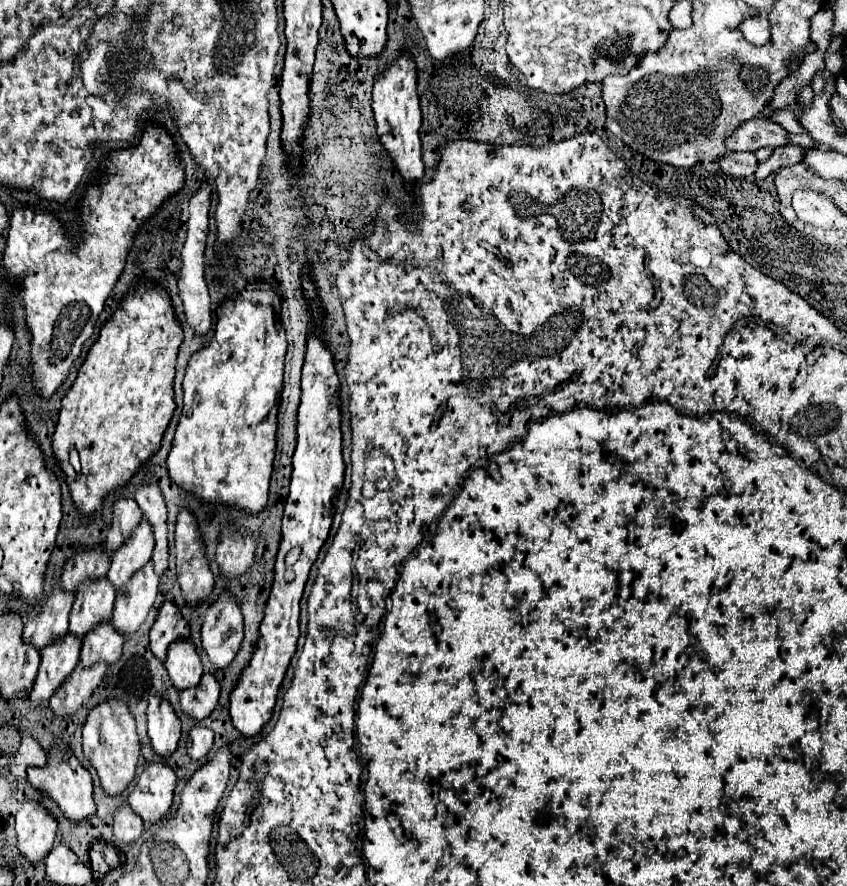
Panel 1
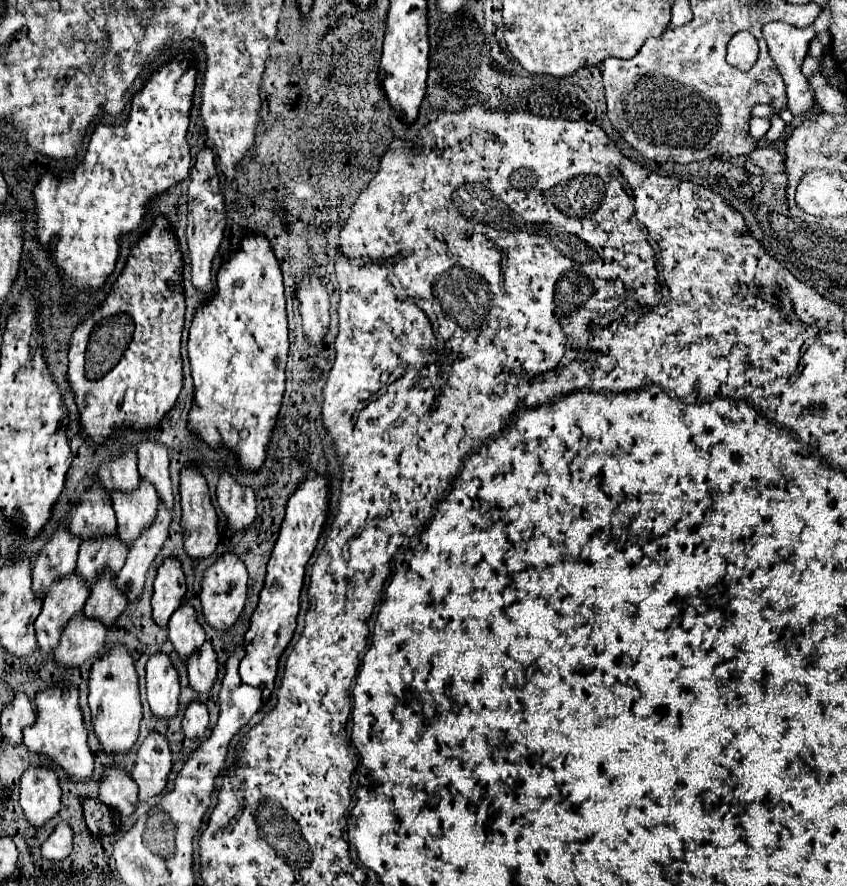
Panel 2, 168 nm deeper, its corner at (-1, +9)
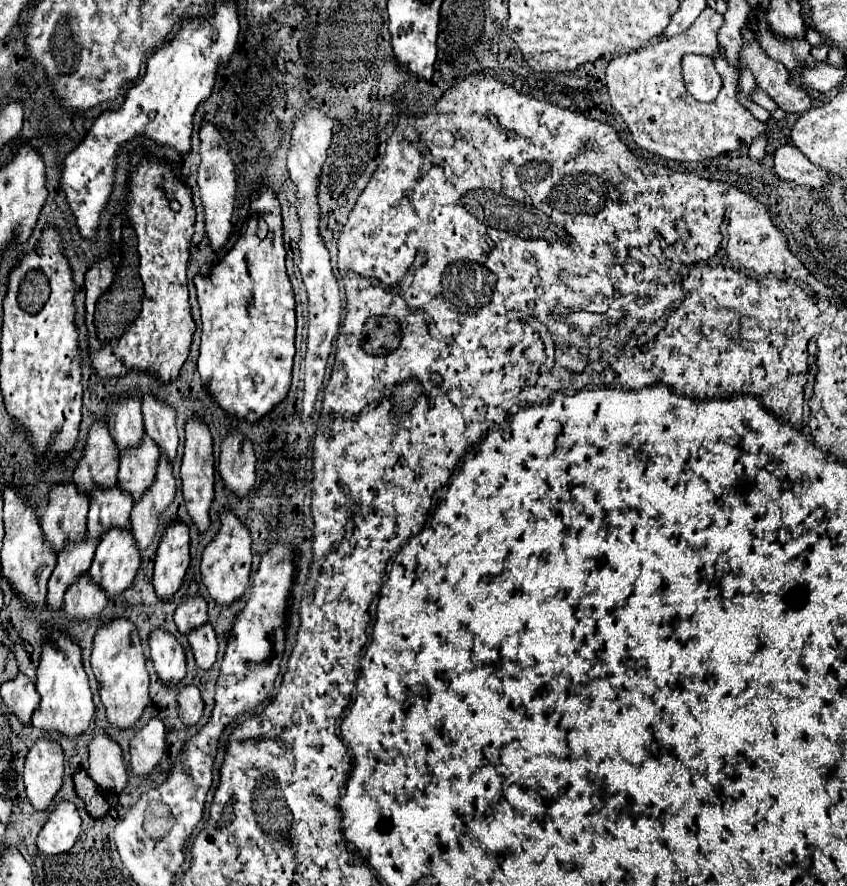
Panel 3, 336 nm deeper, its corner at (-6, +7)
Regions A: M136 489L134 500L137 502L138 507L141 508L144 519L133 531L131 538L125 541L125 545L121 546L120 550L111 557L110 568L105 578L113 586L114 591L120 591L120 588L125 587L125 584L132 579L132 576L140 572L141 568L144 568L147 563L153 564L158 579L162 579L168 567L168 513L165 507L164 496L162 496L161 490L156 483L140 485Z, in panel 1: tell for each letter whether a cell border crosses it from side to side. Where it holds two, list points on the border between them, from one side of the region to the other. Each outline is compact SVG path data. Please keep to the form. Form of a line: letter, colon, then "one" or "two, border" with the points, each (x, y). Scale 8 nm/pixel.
A: two, border (145, 519), (153, 538), (153, 549), (149, 557), (150, 562)

